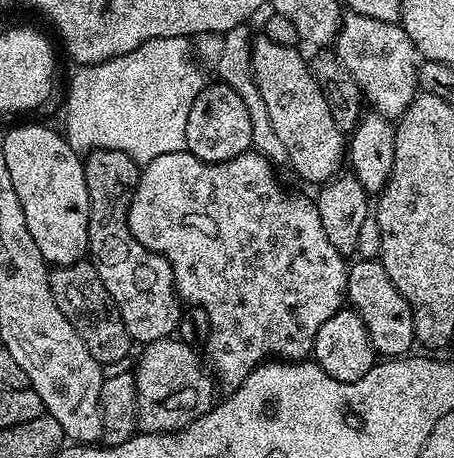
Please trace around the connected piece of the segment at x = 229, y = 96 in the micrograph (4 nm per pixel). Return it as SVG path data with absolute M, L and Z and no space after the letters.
M223 82L209 83L194 98L190 118L186 122L186 149L207 164L221 164L230 158L238 158L252 148L250 110L238 98L232 87Z

